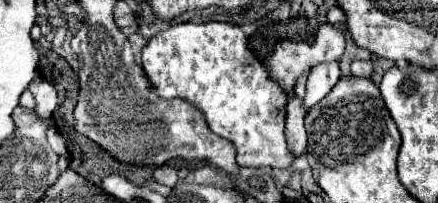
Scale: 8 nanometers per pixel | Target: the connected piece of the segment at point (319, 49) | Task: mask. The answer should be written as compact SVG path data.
M320 24L320 30L316 34L314 44L306 44L306 42L290 42L290 40L282 40L274 46L274 50L264 58L264 68L268 70L270 78L284 90L290 92L296 84L296 80L310 68L314 68L316 64L322 62L332 62L332 60L340 60L344 54L344 34L334 28L332 24Z

